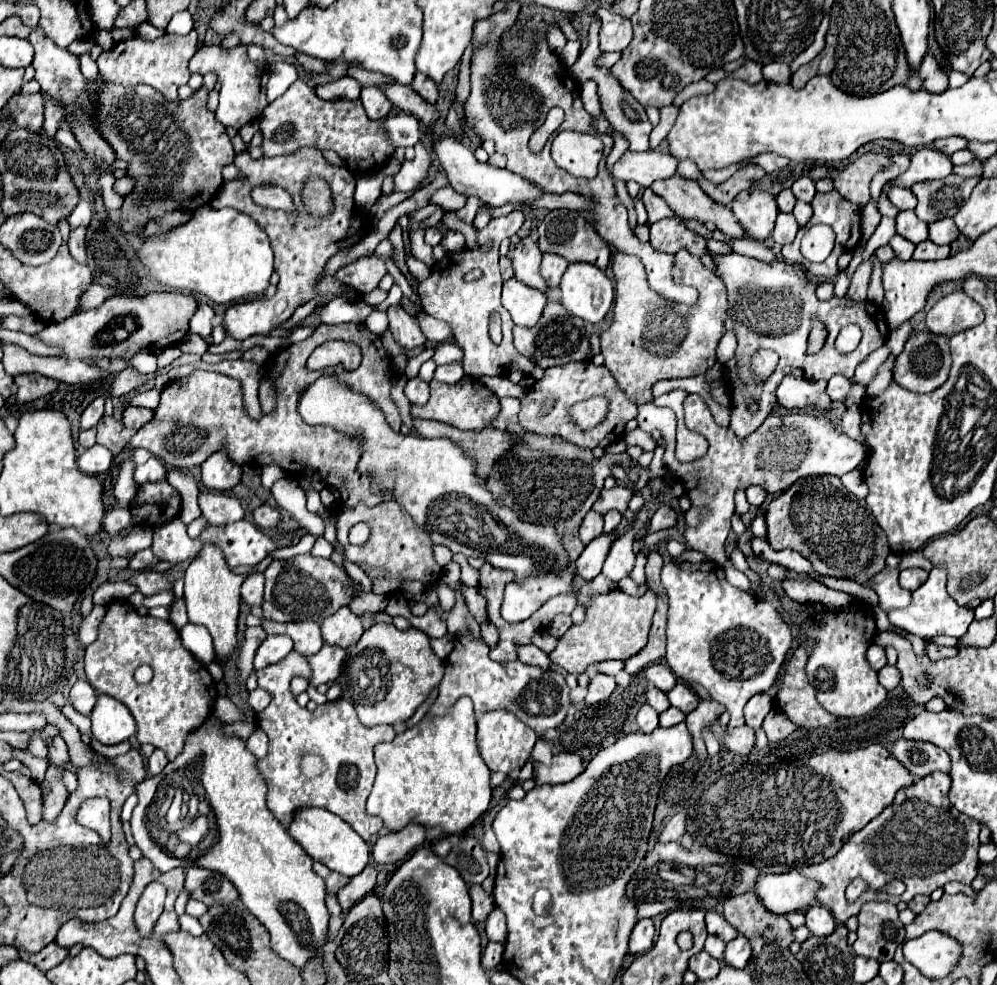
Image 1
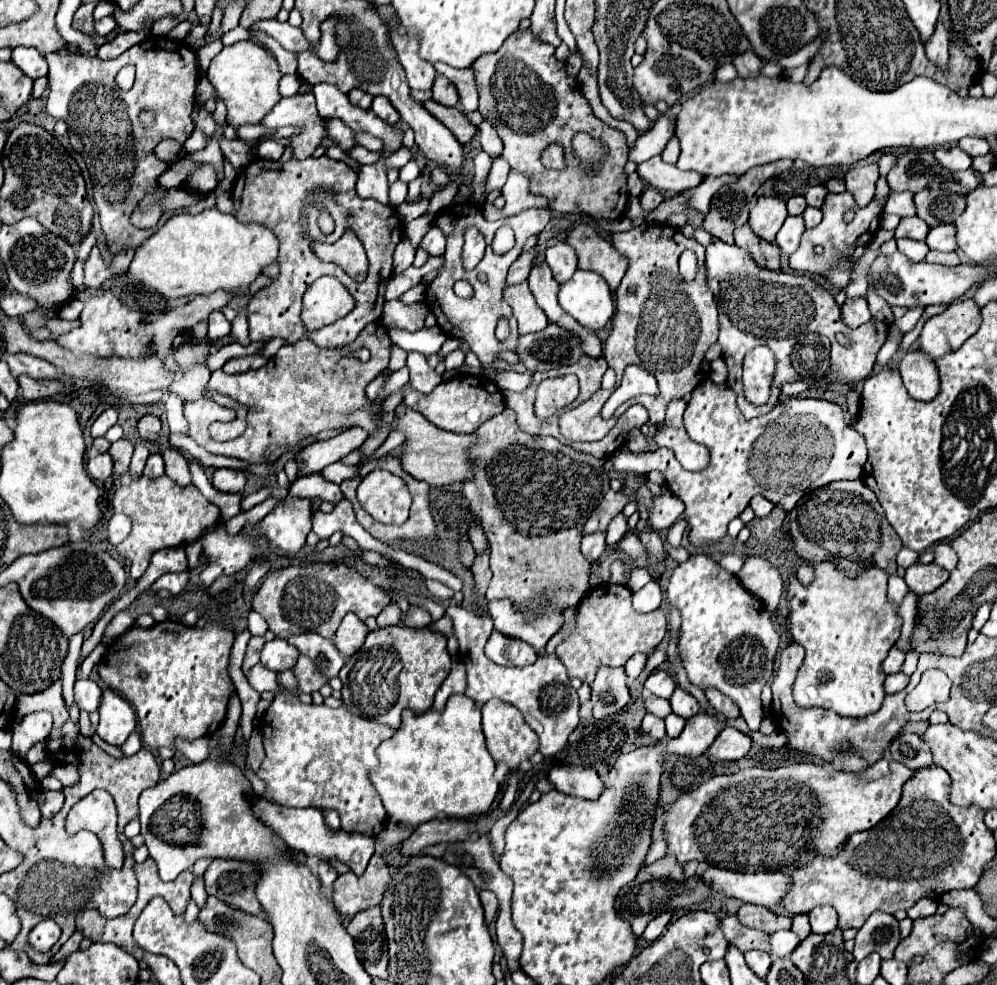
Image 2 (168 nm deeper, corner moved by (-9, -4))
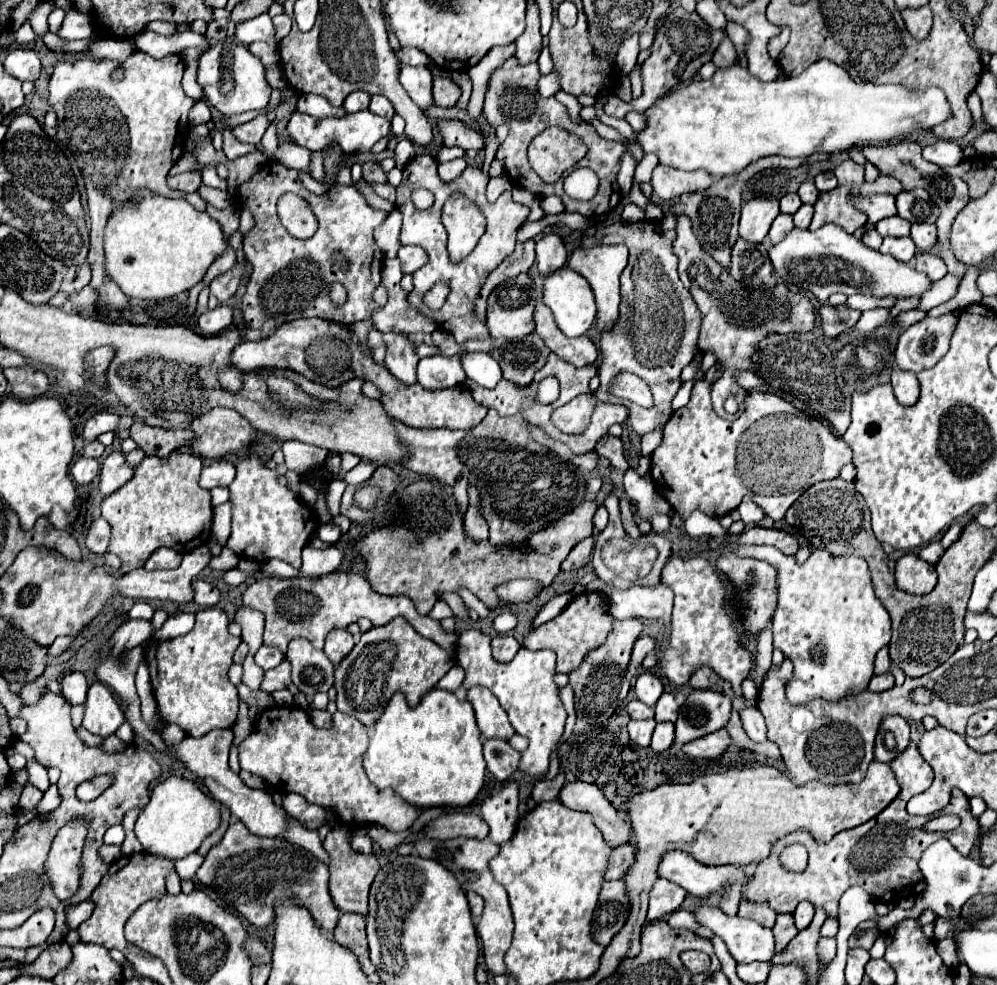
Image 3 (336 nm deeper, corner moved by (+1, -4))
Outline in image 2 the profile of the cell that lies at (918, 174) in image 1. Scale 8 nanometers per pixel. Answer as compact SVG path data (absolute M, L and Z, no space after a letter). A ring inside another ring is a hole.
M946 146L946 148L936 148L934 150L936 160L940 162L940 166L958 172L958 170L968 170L972 160L966 152L962 152L958 146Z

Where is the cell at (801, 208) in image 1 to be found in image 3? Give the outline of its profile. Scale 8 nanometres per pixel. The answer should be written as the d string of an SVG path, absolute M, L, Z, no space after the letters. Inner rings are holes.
M802 204L800 210L794 214L794 226L796 228L808 228L810 222L812 222L812 216L814 216L814 208L810 204Z

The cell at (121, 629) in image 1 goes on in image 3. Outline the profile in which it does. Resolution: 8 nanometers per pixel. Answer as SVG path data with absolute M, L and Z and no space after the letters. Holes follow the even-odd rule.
M220 608L196 614L196 626L174 640L156 642L146 650L150 680L158 710L168 724L178 724L188 736L200 738L214 728L232 728L238 718L238 692L228 682L232 654L242 638L228 632L228 616Z

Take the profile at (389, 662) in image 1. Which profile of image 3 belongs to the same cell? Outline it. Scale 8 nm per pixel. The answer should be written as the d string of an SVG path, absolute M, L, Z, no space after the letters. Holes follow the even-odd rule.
M398 616L384 626L364 632L360 642L336 668L334 688L338 692L338 712L356 716L364 726L372 726L384 712L394 692L402 692L408 704L416 706L454 664L454 652L444 650L436 642L416 634L416 630L402 616Z

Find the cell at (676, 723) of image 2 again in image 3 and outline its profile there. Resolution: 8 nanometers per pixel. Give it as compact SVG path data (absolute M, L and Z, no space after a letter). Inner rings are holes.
M672 722L656 724L650 748L652 748L654 752L664 752L664 750L668 750L668 748L672 746L672 742L674 742L674 724L672 724Z

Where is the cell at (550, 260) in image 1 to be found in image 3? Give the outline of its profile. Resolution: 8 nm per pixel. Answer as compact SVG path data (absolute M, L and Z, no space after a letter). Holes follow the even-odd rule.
M546 234L536 244L536 266L544 276L560 270L566 264L566 258L568 258L568 252L566 252L564 240L558 234Z

